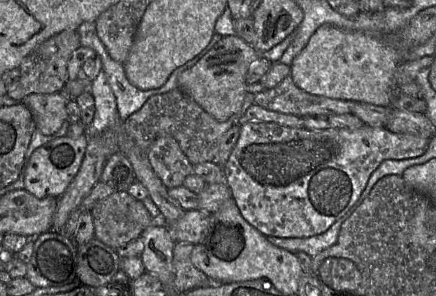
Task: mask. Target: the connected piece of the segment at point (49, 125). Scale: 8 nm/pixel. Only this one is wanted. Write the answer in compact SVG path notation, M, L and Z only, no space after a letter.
M62 91L52 94L33 93L26 96L21 103L32 113L36 129L43 135L53 135L68 118L68 100Z

